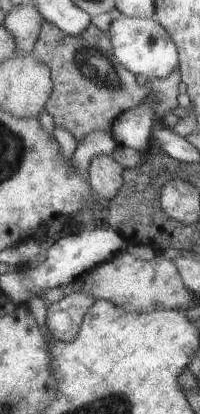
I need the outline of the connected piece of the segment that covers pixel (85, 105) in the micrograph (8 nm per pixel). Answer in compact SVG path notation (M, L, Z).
M46 22L41 28L39 39L34 45L33 52L35 59L48 65L51 70L51 81L53 89L45 106L54 115L55 126L65 128L76 142L80 142L90 131L101 130L111 133L112 123L126 110L134 110L144 104L151 96L155 100L153 107L154 116L163 118L175 112L179 107L177 98L180 94L179 85L181 76L176 69L170 76L163 79L148 80L145 85L138 84L136 77L128 72L122 63L114 56L111 42L108 35L101 33L96 27L90 25L83 36L68 36L60 29L57 29L52 23Z

